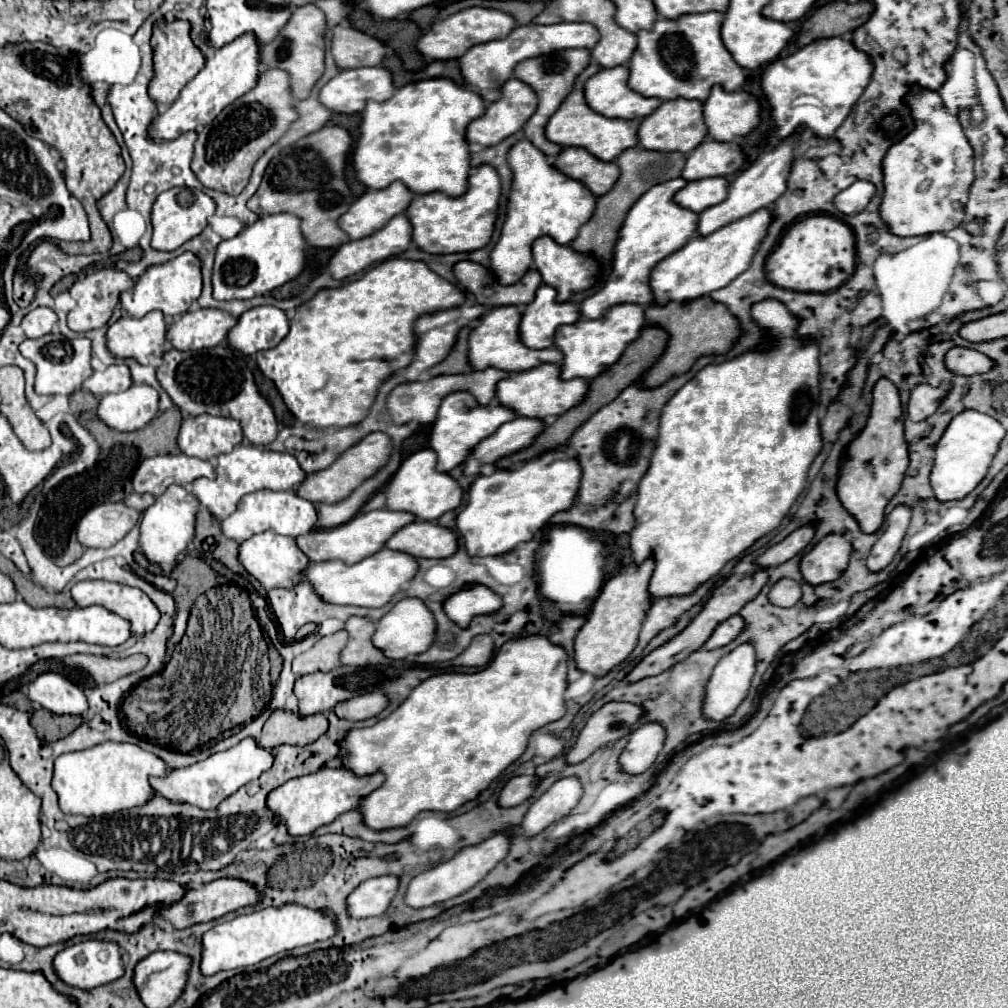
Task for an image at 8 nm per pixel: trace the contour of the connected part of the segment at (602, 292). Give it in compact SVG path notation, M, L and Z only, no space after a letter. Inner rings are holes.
M676 178L664 184L652 186L646 194L642 194L634 202L634 206L626 214L622 228L618 232L618 240L612 254L610 276L604 280L598 292L594 292L592 296L580 302L578 310L584 318L588 320L600 318L610 306L616 306L616 304L640 304L640 306L650 304L650 286L646 286L646 278L650 278L650 270L660 260L664 260L666 256L682 248L696 234L696 228L698 228L698 214L678 206L672 200L674 194L684 186L686 182L682 178Z

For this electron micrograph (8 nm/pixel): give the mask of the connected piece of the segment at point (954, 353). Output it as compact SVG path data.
M950 348L944 356L944 362L950 372L962 374L962 376L982 374L994 366L990 358L986 358L978 350L970 350L970 348Z

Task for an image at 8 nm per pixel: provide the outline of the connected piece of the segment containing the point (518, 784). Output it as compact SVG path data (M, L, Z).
M516 776L516 778L508 780L498 796L498 806L512 808L512 806L522 804L524 800L528 800L532 796L536 786L538 786L536 776Z

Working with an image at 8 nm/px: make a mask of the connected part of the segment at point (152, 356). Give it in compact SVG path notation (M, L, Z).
M154 310L144 318L122 316L106 332L106 348L114 358L134 358L140 364L158 366L166 340L164 314Z

